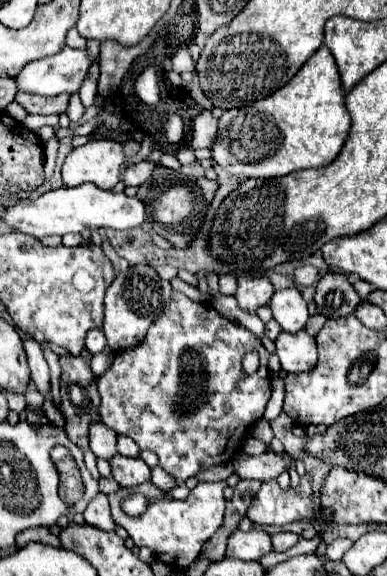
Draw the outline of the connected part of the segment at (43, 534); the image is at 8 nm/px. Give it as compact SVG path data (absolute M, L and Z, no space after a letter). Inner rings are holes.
M40 526L40 528L30 528L24 530L16 536L18 546L24 546L28 542L42 542L42 544L52 544L52 546L60 546L60 538L56 534L52 534L48 528Z

